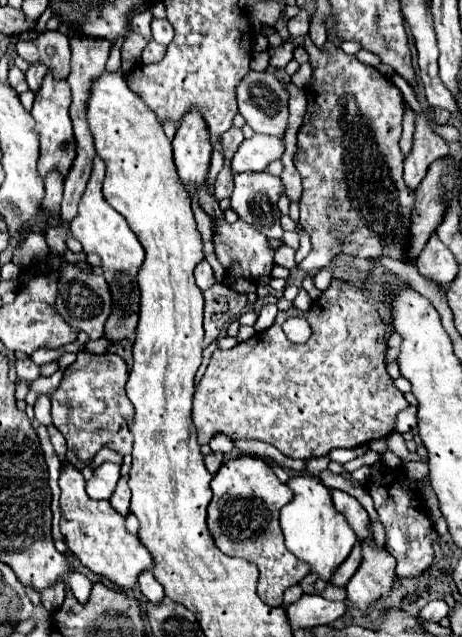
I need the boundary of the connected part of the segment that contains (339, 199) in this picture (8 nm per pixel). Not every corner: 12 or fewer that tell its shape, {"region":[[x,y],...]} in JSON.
{"region":[[331,40],[297,134],[317,272],[403,260],[403,94]]}

